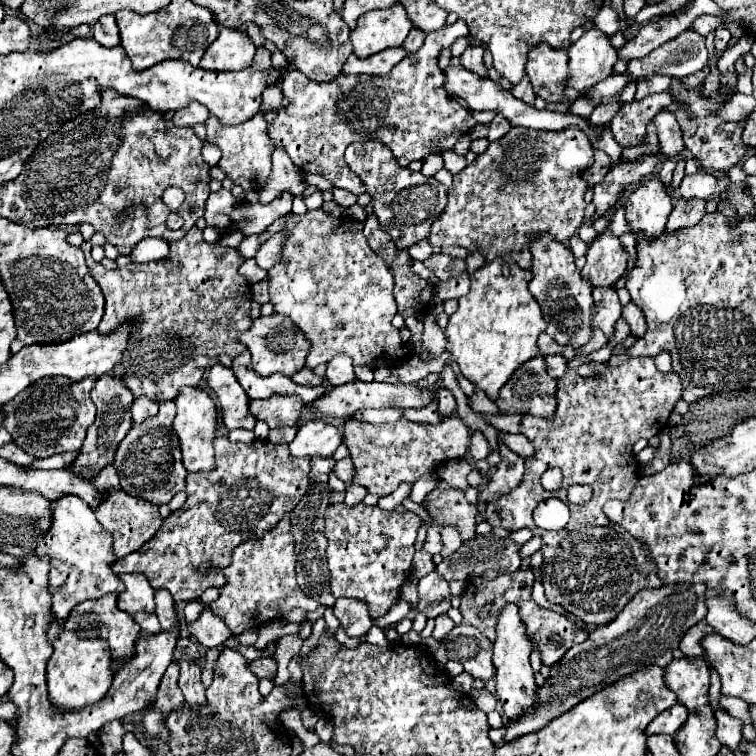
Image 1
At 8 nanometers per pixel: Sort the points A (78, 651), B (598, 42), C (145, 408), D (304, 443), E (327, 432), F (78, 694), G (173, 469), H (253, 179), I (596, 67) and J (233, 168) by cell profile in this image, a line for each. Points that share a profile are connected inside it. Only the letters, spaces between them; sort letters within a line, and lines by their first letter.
A F
B I
C
D E
G
H J

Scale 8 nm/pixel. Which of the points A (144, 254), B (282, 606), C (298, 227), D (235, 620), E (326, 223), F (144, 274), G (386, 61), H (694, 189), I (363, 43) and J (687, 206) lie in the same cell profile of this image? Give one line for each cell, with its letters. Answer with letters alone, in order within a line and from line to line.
A
B D
C E
F
G
H
I
J

